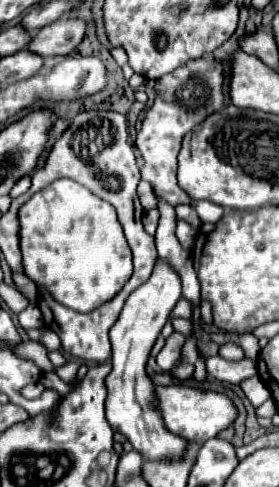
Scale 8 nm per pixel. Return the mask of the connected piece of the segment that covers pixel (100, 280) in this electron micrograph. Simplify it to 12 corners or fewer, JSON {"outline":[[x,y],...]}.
{"outline":[[58,179],[18,211],[24,273],[90,313],[132,275],[116,209]]}

